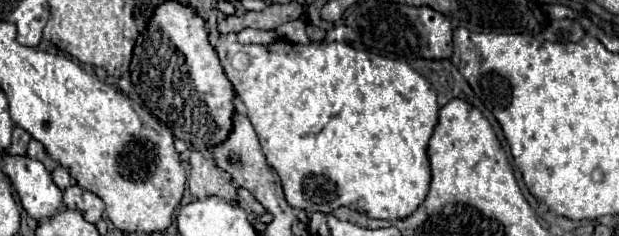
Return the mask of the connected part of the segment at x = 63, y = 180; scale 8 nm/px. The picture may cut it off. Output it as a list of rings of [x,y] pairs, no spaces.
[[[58,167],[56,171],[52,171],[52,179],[54,179],[54,183],[56,183],[60,189],[66,189],[66,187],[72,185],[70,173],[68,173],[68,169],[64,169],[64,167]]]

